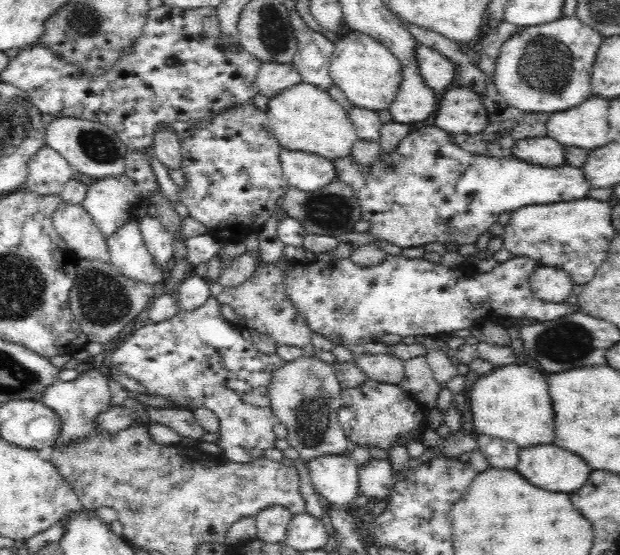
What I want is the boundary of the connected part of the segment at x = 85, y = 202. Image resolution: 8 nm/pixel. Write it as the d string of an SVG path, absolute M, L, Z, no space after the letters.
M127 149L124 161L124 173L118 176L92 180L87 186L86 197L82 200L82 208L94 220L96 227L104 237L110 237L116 229L135 219L135 209L146 206L151 195L158 193L160 185L150 166L150 161L143 150Z

